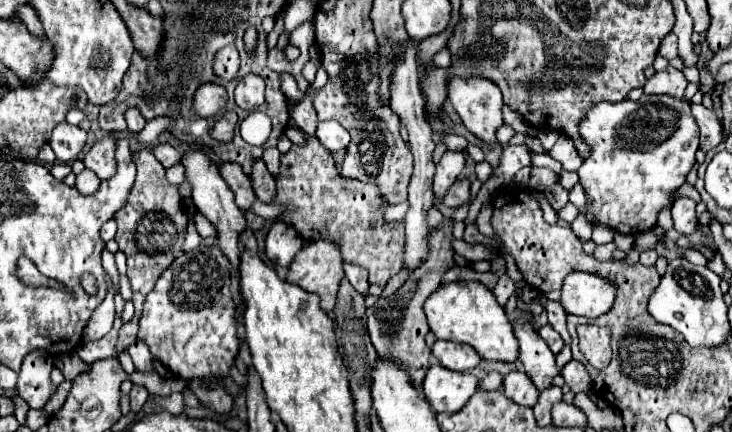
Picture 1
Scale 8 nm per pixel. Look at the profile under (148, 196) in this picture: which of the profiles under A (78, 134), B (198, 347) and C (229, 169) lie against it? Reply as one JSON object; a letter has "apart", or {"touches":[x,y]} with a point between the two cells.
{"A":"apart","B":{"touches":[150,291]},"C":"apart"}

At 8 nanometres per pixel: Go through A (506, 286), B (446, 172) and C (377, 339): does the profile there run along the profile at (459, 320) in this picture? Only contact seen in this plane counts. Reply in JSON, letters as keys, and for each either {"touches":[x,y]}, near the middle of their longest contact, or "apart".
{"A":{"touches":[496,300]},"B":"apart","C":{"touches":[427,298]}}

